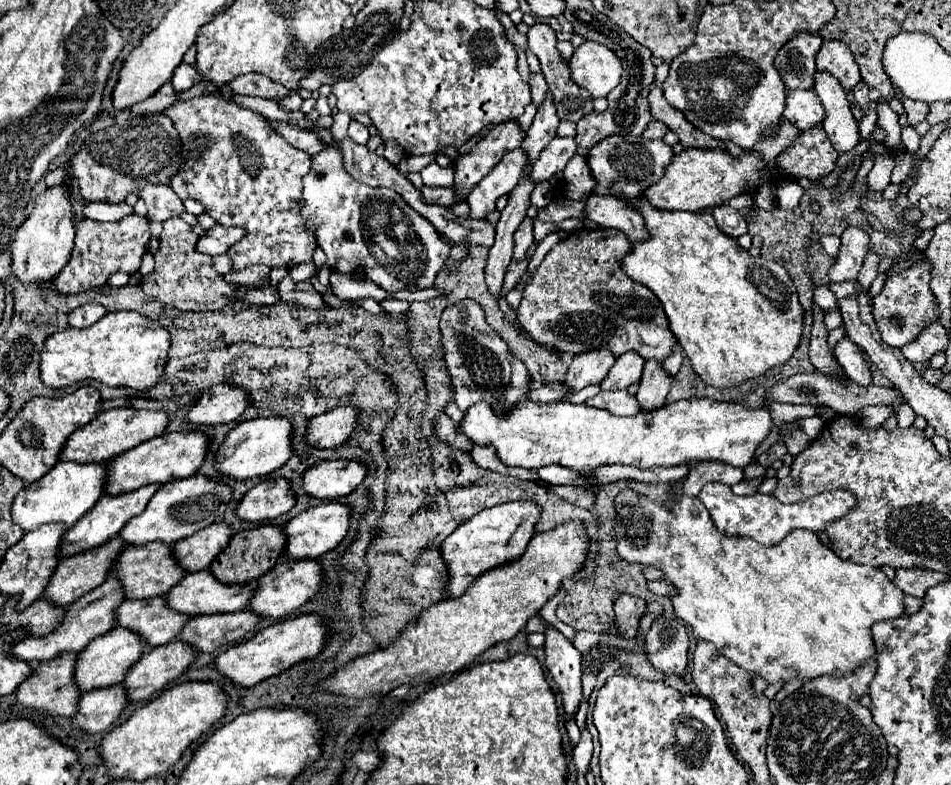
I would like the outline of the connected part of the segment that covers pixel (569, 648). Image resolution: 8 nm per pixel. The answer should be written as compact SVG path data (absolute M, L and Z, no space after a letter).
M547 628L543 650L547 668L553 674L553 680L557 682L559 692L563 696L565 716L571 718L579 708L579 700L583 698L581 652L569 640L565 640L557 628Z

